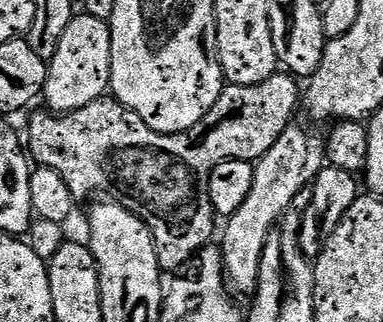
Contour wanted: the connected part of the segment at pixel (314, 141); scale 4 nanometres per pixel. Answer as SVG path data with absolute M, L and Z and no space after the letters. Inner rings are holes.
M299 124L289 125L278 143L266 151L266 155L255 162L256 175L250 195L227 218L224 229L224 276L226 284L233 294L240 299L250 299L258 287L258 271L262 271L262 253L266 251L266 239L277 228L280 216L296 201L300 192L313 184L320 170L326 165L326 145L312 133L299 129Z

